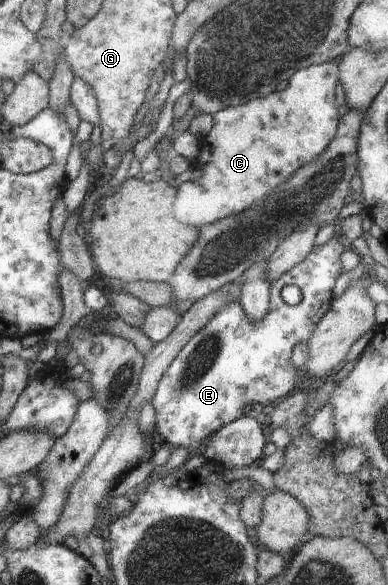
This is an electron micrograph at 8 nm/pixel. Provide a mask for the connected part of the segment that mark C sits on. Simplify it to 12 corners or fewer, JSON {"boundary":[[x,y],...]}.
{"boundary":[[338,63],[213,116],[177,184],[198,228],[263,201],[330,144]]}

